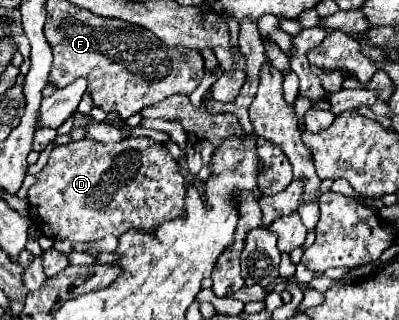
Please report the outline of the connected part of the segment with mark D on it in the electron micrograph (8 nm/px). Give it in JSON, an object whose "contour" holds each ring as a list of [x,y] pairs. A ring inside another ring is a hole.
{"contour":[[[129,137],[119,143],[91,143],[89,139],[71,141],[53,147],[47,165],[37,173],[37,181],[29,187],[29,213],[31,219],[53,239],[67,241],[97,241],[105,235],[121,237],[127,229],[155,229],[167,219],[177,217],[185,207],[185,179],[181,177],[179,163],[171,157],[169,149],[149,137]]]}

